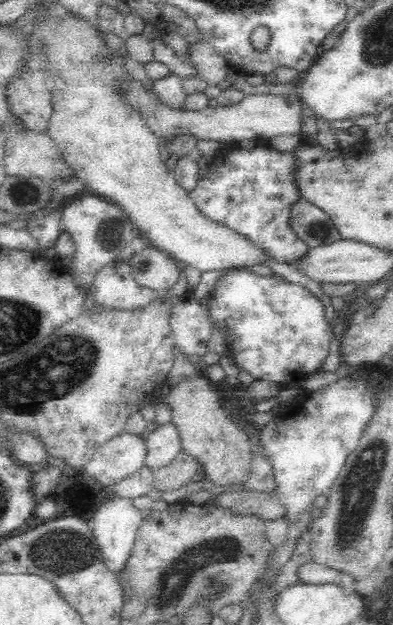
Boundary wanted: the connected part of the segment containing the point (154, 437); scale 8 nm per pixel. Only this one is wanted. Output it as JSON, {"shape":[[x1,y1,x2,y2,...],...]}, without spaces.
{"shape":[[171,421,158,424,146,439,146,450,148,450,145,459,145,466,147,468,156,469,156,467,160,468,168,465,181,450,181,437,179,436,177,427]]}

